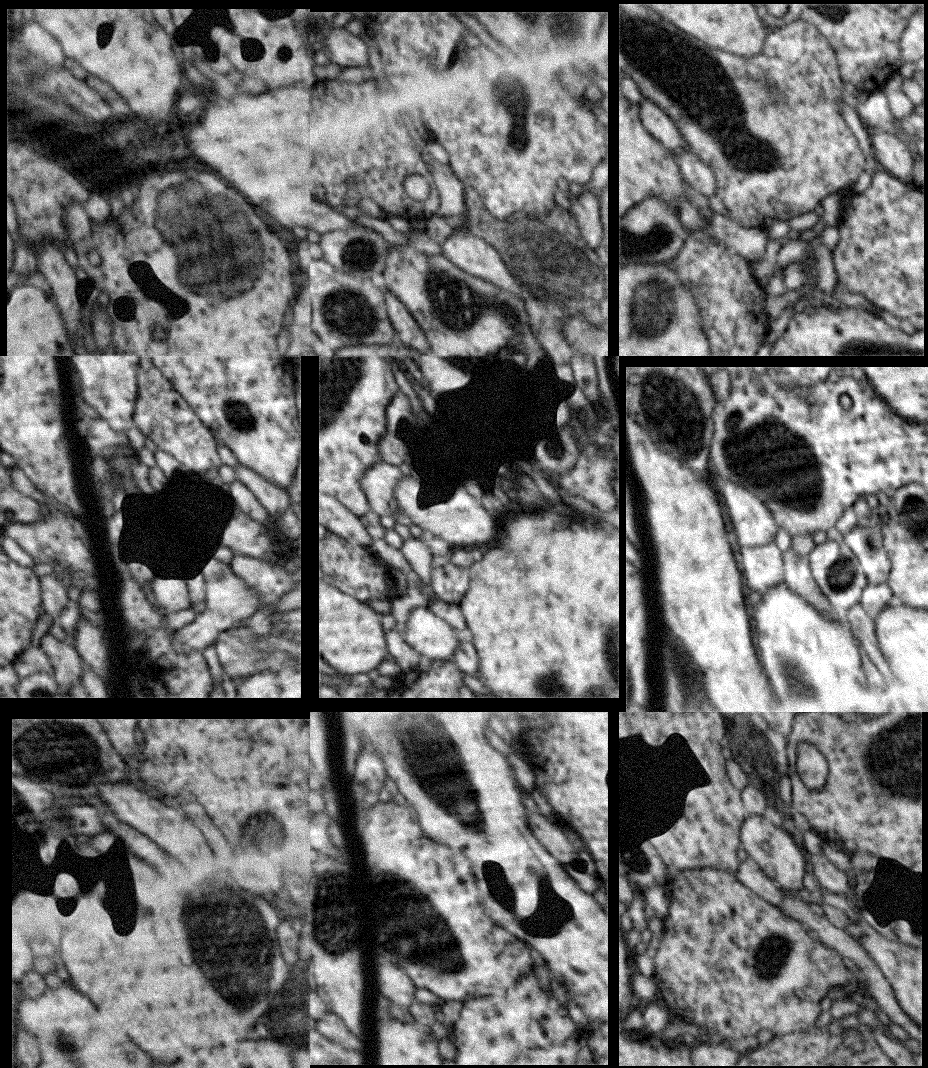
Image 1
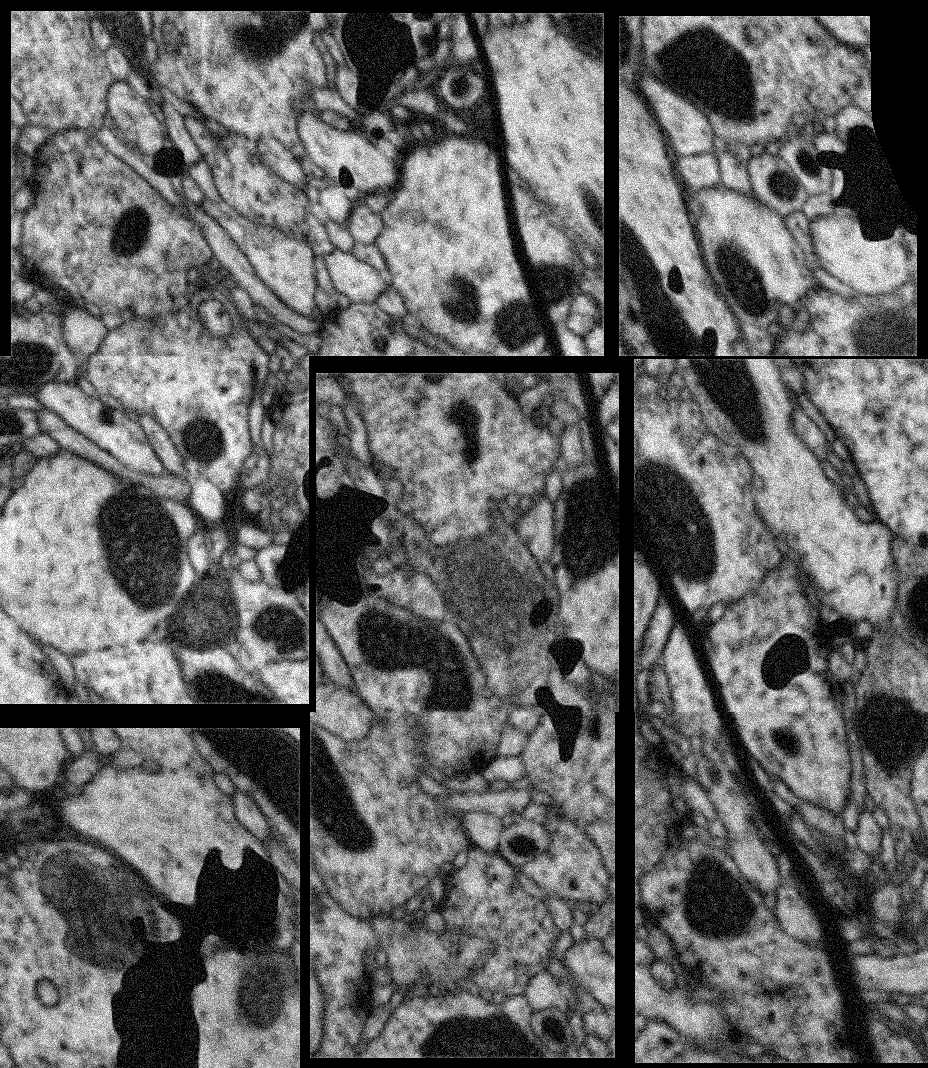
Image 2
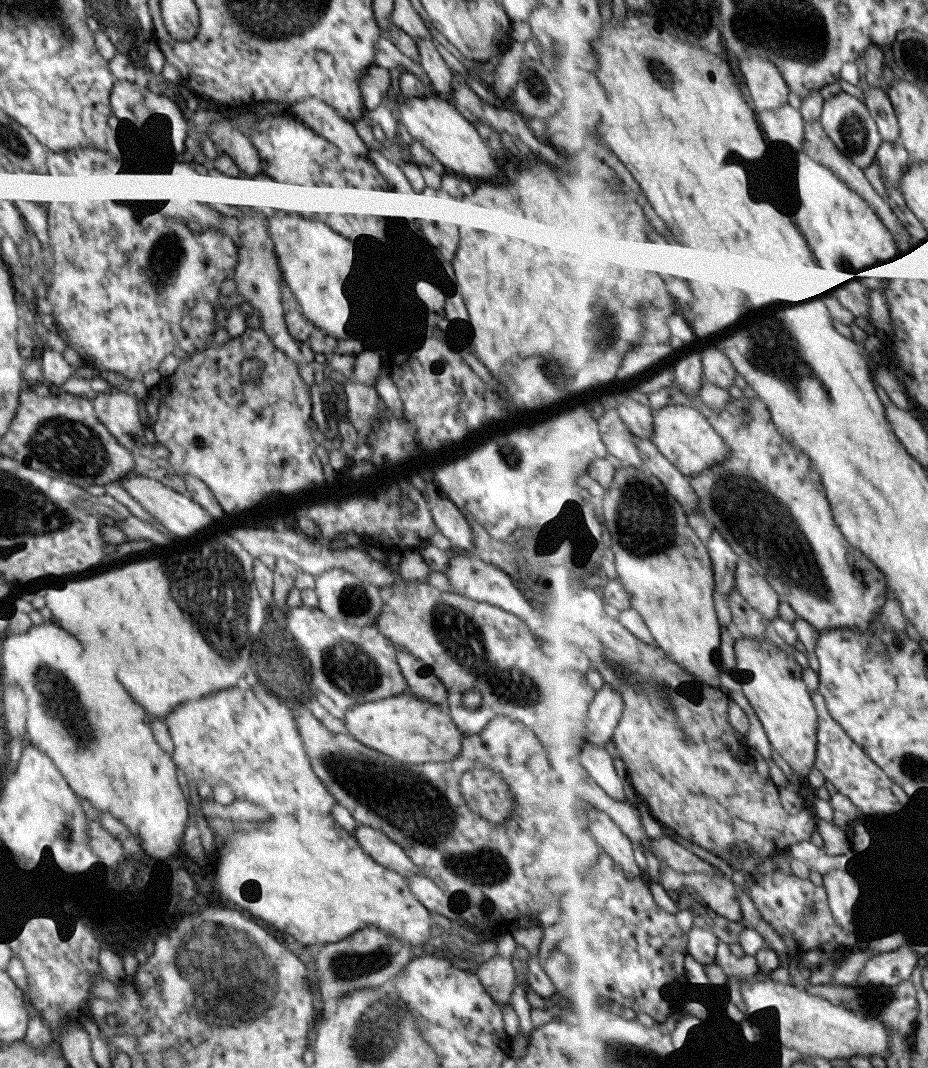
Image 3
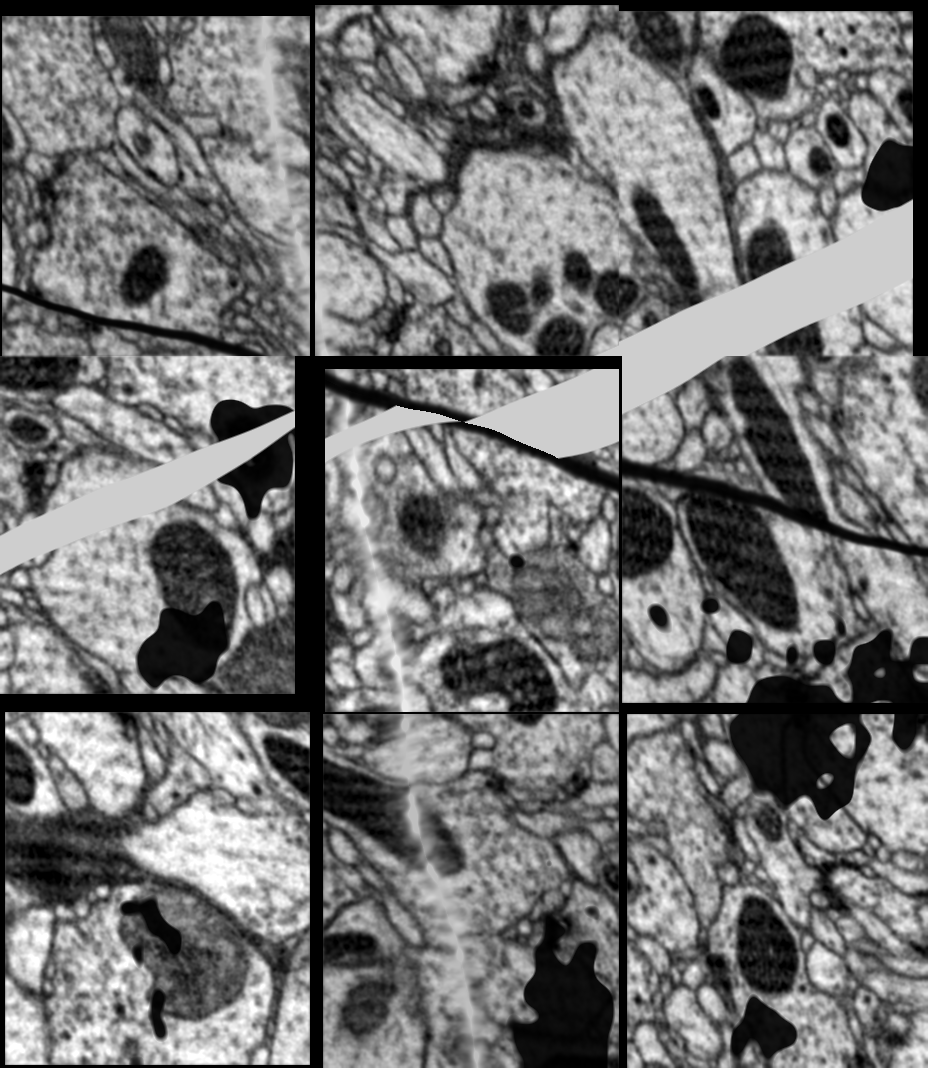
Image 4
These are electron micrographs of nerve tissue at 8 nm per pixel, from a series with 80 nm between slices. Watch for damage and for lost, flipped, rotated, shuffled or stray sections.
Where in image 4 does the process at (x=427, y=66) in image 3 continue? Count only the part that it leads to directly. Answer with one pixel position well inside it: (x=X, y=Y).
(x=411, y=80)

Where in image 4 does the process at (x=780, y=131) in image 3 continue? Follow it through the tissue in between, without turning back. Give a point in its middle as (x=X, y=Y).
(x=744, y=163)

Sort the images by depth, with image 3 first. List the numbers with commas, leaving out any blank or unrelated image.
3, 1, 2, 4

